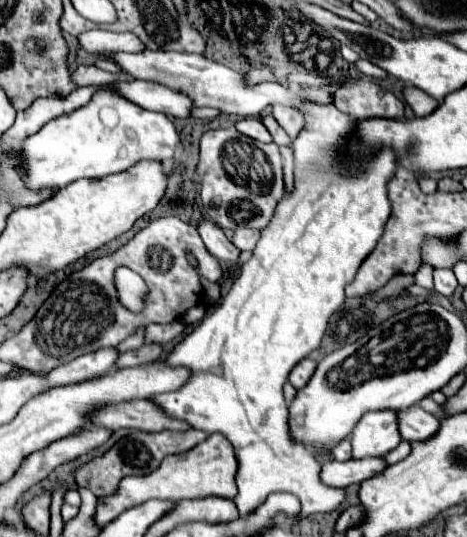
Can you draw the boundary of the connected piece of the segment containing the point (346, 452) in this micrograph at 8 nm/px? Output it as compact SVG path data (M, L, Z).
M349 439L337 443L337 445L331 449L331 453L333 453L333 457L335 457L337 461L349 461L349 459L351 459L351 445L349 445Z

